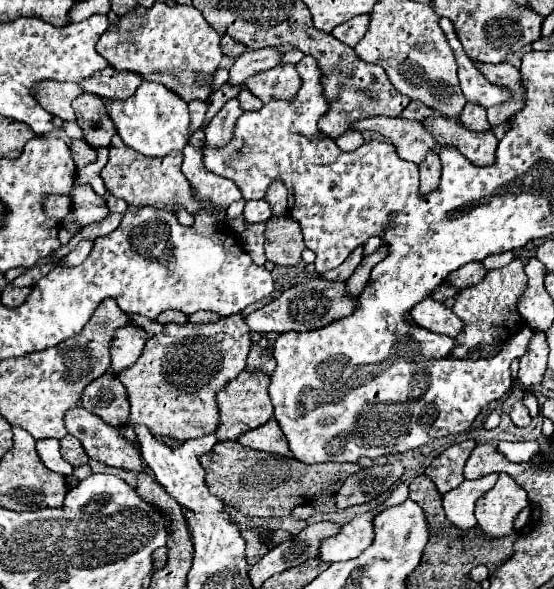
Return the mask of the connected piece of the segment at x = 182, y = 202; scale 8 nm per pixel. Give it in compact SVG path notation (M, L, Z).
M115 135L109 145L109 161L101 169L101 179L105 181L105 187L111 195L127 201L127 205L133 205L133 207L167 209L173 213L177 211L177 207L183 207L191 215L197 215L201 209L211 211L211 203L195 199L189 181L181 173L181 161L183 161L181 151L171 151L165 157L147 157L127 147L123 139Z

